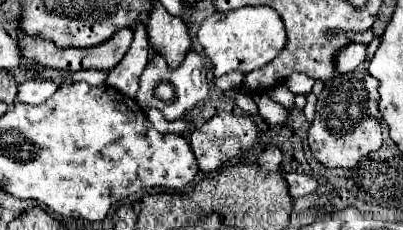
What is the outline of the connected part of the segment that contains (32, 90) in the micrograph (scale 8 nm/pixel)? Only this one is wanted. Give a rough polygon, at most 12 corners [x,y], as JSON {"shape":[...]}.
{"shape":[[25,80],[17,100],[43,104],[57,86],[51,80]]}

